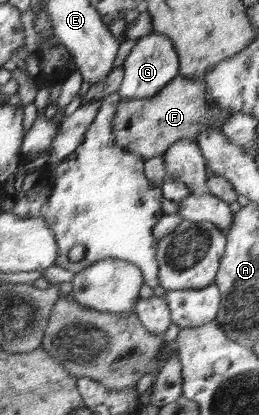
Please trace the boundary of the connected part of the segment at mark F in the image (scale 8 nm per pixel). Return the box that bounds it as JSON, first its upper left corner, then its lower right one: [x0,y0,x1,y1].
[110,76,231,159]

